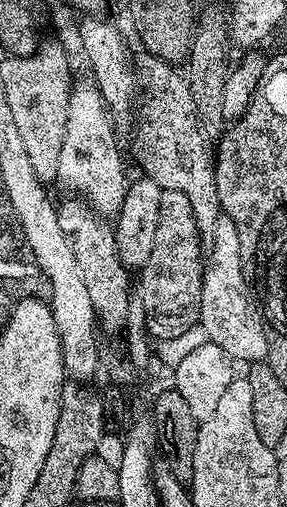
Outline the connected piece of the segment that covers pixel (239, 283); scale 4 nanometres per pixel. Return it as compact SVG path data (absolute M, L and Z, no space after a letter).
M220 216L215 228L215 242L205 257L198 324L204 338L221 347L221 351L225 351L228 357L236 362L266 362L267 340L263 330L263 319L253 304L247 277L243 273L237 227L233 227L233 223L225 216Z

